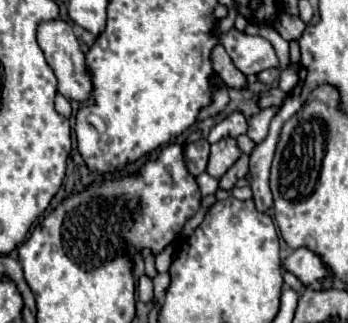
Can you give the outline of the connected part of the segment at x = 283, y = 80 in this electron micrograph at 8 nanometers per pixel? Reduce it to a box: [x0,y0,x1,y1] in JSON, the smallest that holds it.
[280,65,298,93]

